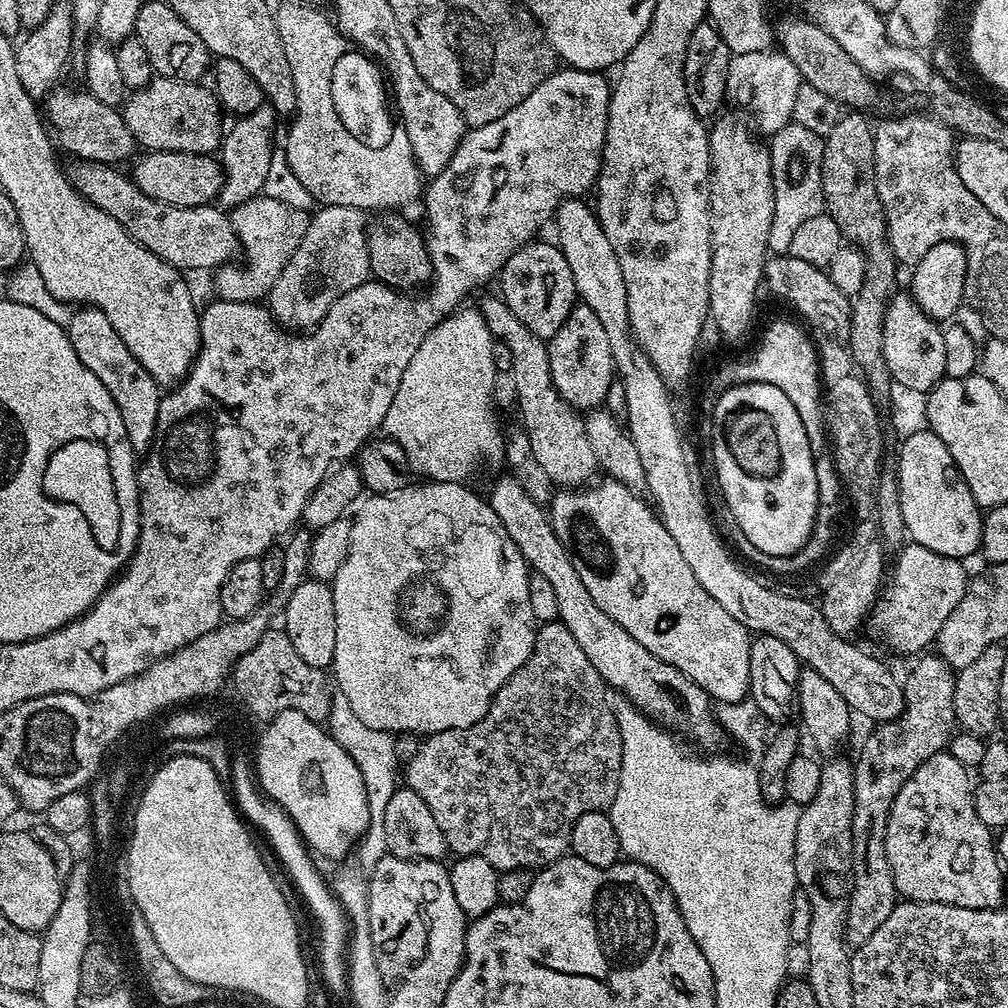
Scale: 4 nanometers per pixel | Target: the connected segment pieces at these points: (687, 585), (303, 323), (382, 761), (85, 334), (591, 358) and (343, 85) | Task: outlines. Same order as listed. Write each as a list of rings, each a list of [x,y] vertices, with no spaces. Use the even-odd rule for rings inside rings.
[[[604,478],[601,481],[601,484],[593,483],[591,486],[582,488],[557,491],[550,501],[550,519],[554,534],[558,534],[562,546],[566,546],[566,550],[574,562],[574,570],[578,570],[578,578],[583,579],[583,585],[586,586],[590,598],[594,598],[594,602],[598,602],[598,606],[602,610],[606,610],[606,614],[610,614],[610,618],[614,618],[614,622],[618,622],[618,626],[622,626],[622,630],[626,630],[626,634],[630,634],[630,638],[642,642],[642,646],[646,646],[646,650],[650,650],[650,654],[654,654],[662,662],[674,666],[682,674],[686,674],[713,701],[720,704],[733,704],[745,699],[749,695],[752,682],[750,678],[750,646],[753,637],[748,629],[742,626],[742,622],[738,622],[738,618],[732,617],[721,604],[714,602],[714,598],[710,598],[710,594],[706,594],[706,590],[702,590],[702,582],[698,582],[698,578],[694,578],[694,570],[690,570],[686,558],[682,558],[682,550],[678,550],[674,538],[670,538],[670,530],[666,530],[666,526],[658,519],[657,513],[653,509],[652,512],[648,509],[649,501],[647,499],[644,501],[643,495],[637,494],[624,484],[619,484],[617,480]]]
[[[326,204],[317,207],[317,212],[311,213],[306,234],[302,234],[302,242],[294,250],[294,254],[282,266],[282,274],[268,291],[266,307],[278,324],[283,324],[289,330],[311,330],[326,318],[330,306],[342,298],[342,294],[350,294],[354,286],[368,283],[370,273],[368,270],[368,225],[370,223],[365,209],[354,206],[334,206]]]
[[[339,690],[332,692],[332,713],[328,715],[326,727],[338,742],[338,746],[342,746],[342,750],[346,750],[350,758],[354,758],[358,770],[362,772],[362,782],[366,786],[366,798],[370,810],[370,822],[358,845],[358,856],[360,852],[359,867],[370,870],[378,866],[378,862],[382,862],[382,858],[388,855],[386,830],[382,827],[382,818],[390,802],[390,794],[394,794],[398,787],[396,742],[393,733],[366,726],[366,722],[362,722],[362,718],[358,718],[358,714],[350,710],[350,702],[346,702],[346,694],[342,694]]]
[[[87,306],[77,307],[66,325],[66,331],[70,338],[70,346],[74,346],[78,358],[82,358],[82,366],[86,366],[86,370],[94,370],[102,386],[110,390],[110,398],[114,398],[118,414],[122,414],[122,426],[126,426],[133,453],[147,453],[152,447],[152,441],[156,439],[158,406],[162,395],[160,385],[148,373],[146,366],[142,366],[142,362],[138,362],[138,358],[130,354],[126,342],[118,338],[118,330],[110,326],[110,318],[106,318],[102,310]]]
[[[582,302],[577,303],[566,322],[547,341],[550,354],[552,385],[562,394],[567,404],[577,410],[596,410],[608,396],[614,384],[614,365],[610,354],[610,342],[606,342],[606,330],[598,322],[598,314]]]
[[[345,50],[342,58],[334,62],[334,74],[330,74],[330,98],[334,98],[334,110],[338,110],[342,126],[346,126],[358,142],[366,142],[371,148],[386,146],[386,142],[390,142],[394,127],[390,92],[386,87],[385,73],[373,57],[360,50]]]

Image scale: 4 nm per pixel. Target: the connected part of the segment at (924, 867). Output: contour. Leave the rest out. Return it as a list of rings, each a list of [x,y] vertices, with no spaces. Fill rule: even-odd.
[[[948,751],[934,754],[934,758],[926,758],[918,770],[914,770],[911,778],[904,783],[902,790],[894,798],[894,806],[890,810],[890,818],[886,826],[886,858],[890,858],[890,870],[894,874],[894,888],[905,901],[918,904],[944,904],[962,906],[964,909],[994,909],[1001,907],[1004,903],[1004,872],[1000,857],[997,852],[998,844],[994,839],[993,829],[987,828],[978,818],[978,810],[974,806],[974,780],[971,780],[969,769],[958,762]]]

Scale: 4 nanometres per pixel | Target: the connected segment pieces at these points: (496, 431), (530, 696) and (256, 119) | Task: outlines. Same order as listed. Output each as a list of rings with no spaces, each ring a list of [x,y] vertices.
[[[464,306],[453,312],[443,322],[432,328],[430,334],[426,334],[426,338],[422,342],[422,346],[414,354],[414,358],[410,358],[410,363],[406,366],[406,370],[402,370],[402,382],[398,382],[398,390],[394,394],[394,402],[390,402],[390,410],[386,410],[386,418],[382,425],[383,435],[389,440],[398,442],[398,446],[402,446],[402,450],[406,450],[406,458],[410,462],[413,473],[417,477],[425,476],[428,479],[425,481],[428,482],[450,482],[451,484],[459,485],[461,482],[468,482],[468,479],[479,468],[496,468],[504,464],[504,441],[506,436],[502,428],[500,432],[500,424],[496,421],[495,414],[492,413],[492,391],[496,388],[496,356],[492,353],[494,337],[490,326],[486,326],[482,314],[475,307],[468,307]]]
[[[544,622],[536,629],[536,641],[528,661],[521,664],[518,671],[513,672],[512,677],[496,690],[492,704],[481,720],[474,722],[469,728],[451,728],[433,732],[421,743],[418,754],[414,754],[414,758],[406,762],[405,768],[408,769],[405,772],[403,769],[402,780],[407,788],[418,794],[418,798],[422,798],[422,802],[426,802],[426,806],[430,806],[430,814],[434,814],[434,822],[438,822],[438,830],[442,830],[446,838],[449,853],[457,857],[481,856],[486,858],[486,862],[490,862],[490,866],[494,866],[499,873],[519,868],[539,870],[565,856],[572,847],[572,823],[587,812],[602,812],[611,808],[614,794],[618,794],[622,766],[622,738],[618,730],[616,713],[610,704],[608,708],[604,692],[606,693],[606,685],[603,678],[598,674],[598,670],[594,670],[590,658],[586,658],[582,646],[574,642],[574,634],[570,634],[570,630],[566,630],[566,626],[559,622]]]
[[[265,106],[254,110],[248,116],[241,116],[235,121],[232,129],[227,129],[222,143],[218,149],[218,159],[224,169],[224,184],[220,187],[219,203],[225,209],[237,208],[242,202],[246,202],[251,196],[259,196],[265,191],[264,183],[272,172],[272,131],[276,128],[278,113],[271,106]]]

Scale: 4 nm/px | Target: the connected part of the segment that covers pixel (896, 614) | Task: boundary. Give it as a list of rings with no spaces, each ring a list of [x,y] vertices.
[[[905,543],[899,552],[900,557],[896,560],[896,569],[893,572],[891,569],[890,575],[867,617],[866,630],[868,628],[869,634],[874,639],[881,640],[890,651],[901,652],[902,655],[908,656],[911,652],[923,653],[927,649],[924,647],[927,644],[929,647],[935,641],[937,634],[942,630],[942,622],[946,622],[946,618],[950,618],[950,614],[954,614],[954,606],[958,606],[958,602],[962,602],[962,594],[968,588],[970,572],[963,568],[965,565],[961,561],[942,554],[934,554],[934,550],[926,550],[926,546],[921,544]]]

